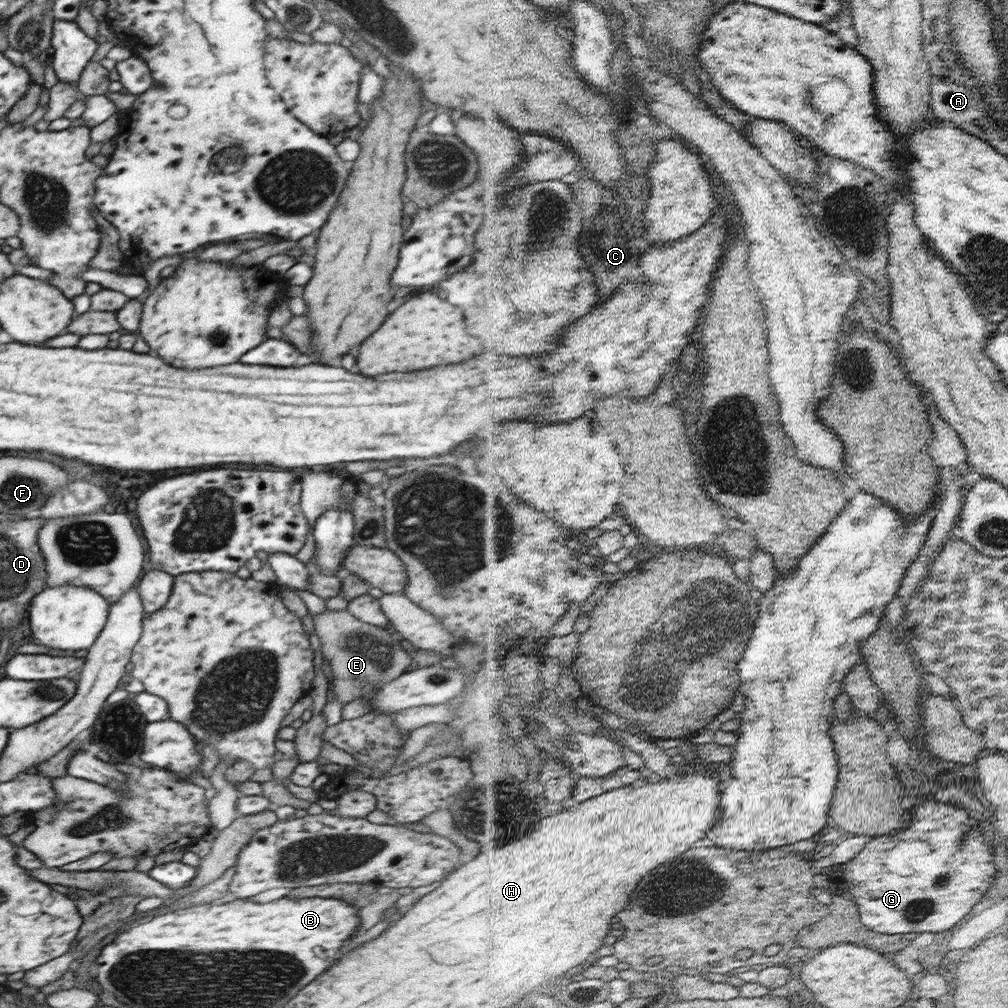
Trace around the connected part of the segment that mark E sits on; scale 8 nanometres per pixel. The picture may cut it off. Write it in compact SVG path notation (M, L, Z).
M347 608L341 611L327 609L312 617L322 656L331 666L330 686L333 696L344 705L361 698L365 690L384 686L400 677L412 664L412 658L402 650L393 633L358 620Z

